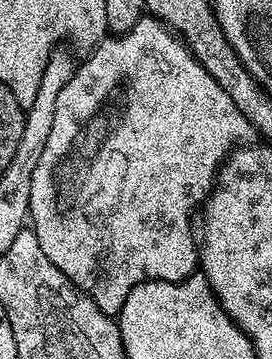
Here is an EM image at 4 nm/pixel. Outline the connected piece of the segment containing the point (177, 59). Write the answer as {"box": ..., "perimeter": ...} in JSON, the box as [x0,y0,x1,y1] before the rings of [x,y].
{"box":[28,16,254,316],"perimeter":[[[151,16],[142,17],[138,20],[138,24],[134,24],[134,28],[130,28],[130,32],[101,38],[95,46],[91,47],[89,54],[92,55],[85,62],[83,59],[77,65],[74,76],[66,84],[66,88],[62,88],[62,93],[58,95],[58,108],[54,108],[54,125],[50,127],[50,136],[46,140],[46,148],[42,148],[42,157],[38,160],[38,168],[34,168],[34,176],[30,180],[30,208],[28,209],[28,216],[30,228],[38,236],[38,244],[42,244],[42,252],[46,252],[46,256],[54,263],[54,268],[62,271],[83,294],[90,296],[94,300],[94,304],[98,304],[98,308],[102,308],[102,312],[116,316],[119,315],[122,304],[126,304],[126,296],[130,296],[130,292],[138,284],[143,282],[180,282],[183,278],[189,278],[191,274],[197,273],[198,238],[194,233],[194,226],[192,230],[192,213],[195,210],[197,213],[204,203],[207,202],[208,195],[212,192],[212,187],[216,185],[216,173],[224,165],[224,159],[241,144],[251,143],[254,138],[254,131],[250,120],[246,120],[246,116],[242,116],[242,112],[238,112],[238,107],[234,105],[234,100],[230,100],[230,96],[226,96],[222,84],[218,84],[218,80],[214,80],[214,76],[210,76],[210,72],[206,72],[206,68],[202,68],[202,64],[198,64],[198,60],[190,53],[183,38],[169,30],[157,18]]]}

